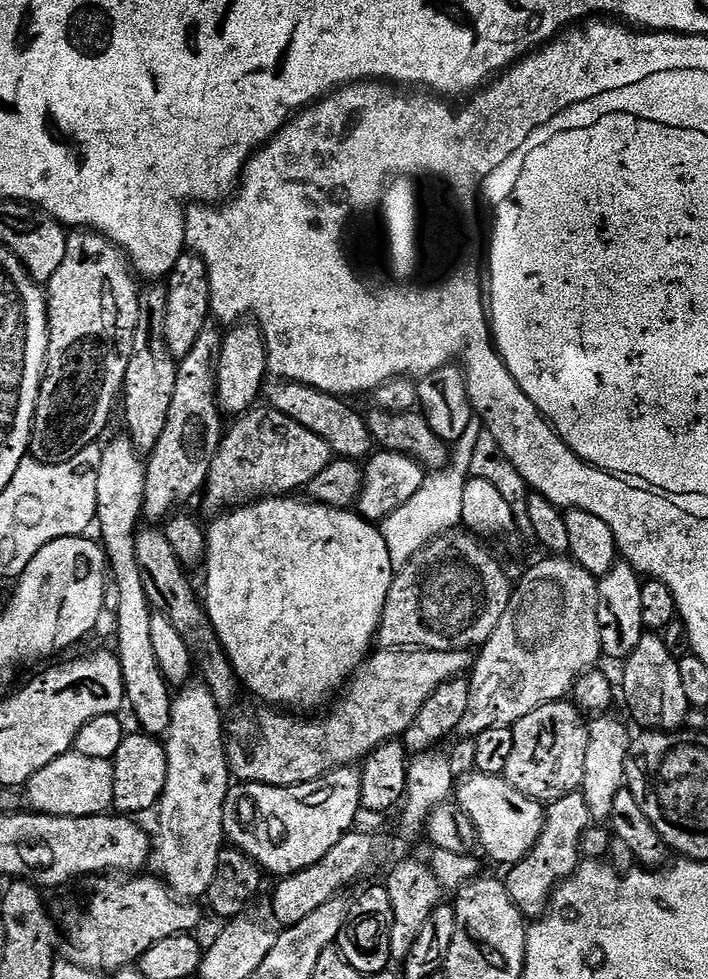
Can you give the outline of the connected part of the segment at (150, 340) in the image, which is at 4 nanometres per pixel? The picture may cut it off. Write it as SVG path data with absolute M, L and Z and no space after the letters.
M148 282L140 288L138 302L138 326L130 338L132 357L126 366L122 389L124 424L128 427L127 439L132 441L136 451L151 454L166 430L166 418L170 414L170 402L174 398L174 378L177 359L167 345L165 325L168 289L163 283Z

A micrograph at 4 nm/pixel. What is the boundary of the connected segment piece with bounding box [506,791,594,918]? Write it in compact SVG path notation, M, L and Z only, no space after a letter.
M581 791L566 794L566 798L558 798L547 805L544 817L544 830L534 846L534 850L530 850L530 854L526 854L526 858L522 858L507 869L508 876L506 875L506 883L508 885L508 893L524 917L539 918L548 911L552 903L552 896L555 894L557 888L568 877L573 876L577 868L580 867L582 863L580 843L586 834L586 830L593 827L593 824L590 806L586 806L586 798Z

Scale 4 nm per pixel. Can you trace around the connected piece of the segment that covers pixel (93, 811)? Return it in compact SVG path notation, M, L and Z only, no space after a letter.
M75 750L38 770L26 785L27 807L46 816L98 816L113 807L115 798L116 769L113 761L86 758Z

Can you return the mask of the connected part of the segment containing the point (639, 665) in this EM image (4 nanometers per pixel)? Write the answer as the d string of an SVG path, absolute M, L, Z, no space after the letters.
M646 634L642 642L634 648L634 654L623 661L624 700L628 703L628 712L632 715L633 725L654 732L674 732L684 728L684 719L689 710L686 689L682 686L680 661L675 660L666 650L663 635Z

